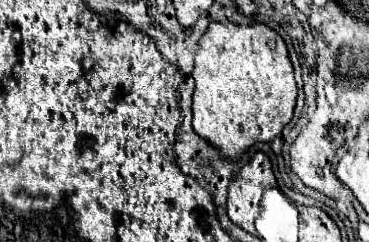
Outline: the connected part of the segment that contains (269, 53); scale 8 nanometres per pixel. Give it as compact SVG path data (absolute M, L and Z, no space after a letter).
M213 22L201 38L195 56L195 94L193 94L193 130L207 144L215 146L229 162L237 162L243 152L255 142L271 142L289 124L297 98L297 84L293 78L293 66L283 46L283 38L265 24L237 26Z

